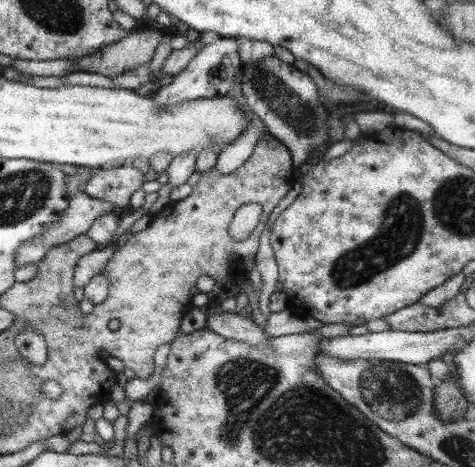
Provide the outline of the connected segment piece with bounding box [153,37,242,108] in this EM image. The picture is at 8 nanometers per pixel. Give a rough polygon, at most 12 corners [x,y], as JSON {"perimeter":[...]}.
{"perimeter":[[238,38],[202,47],[168,86],[158,107],[222,98],[242,60]]}

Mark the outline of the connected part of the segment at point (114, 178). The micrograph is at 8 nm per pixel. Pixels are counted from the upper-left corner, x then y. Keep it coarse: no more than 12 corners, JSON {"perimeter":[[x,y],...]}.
{"perimeter":[[130,164],[97,170],[83,193],[116,207],[131,202],[144,174]]}

